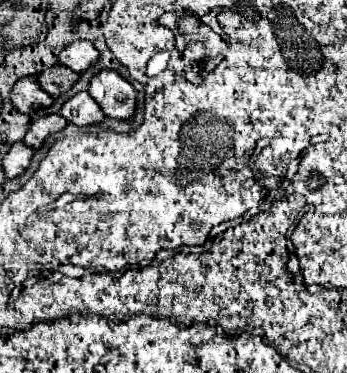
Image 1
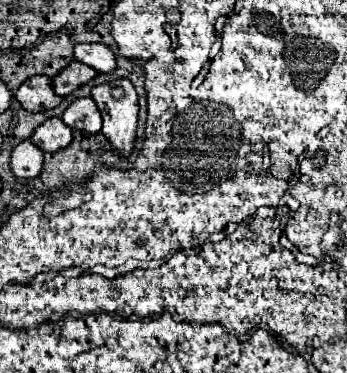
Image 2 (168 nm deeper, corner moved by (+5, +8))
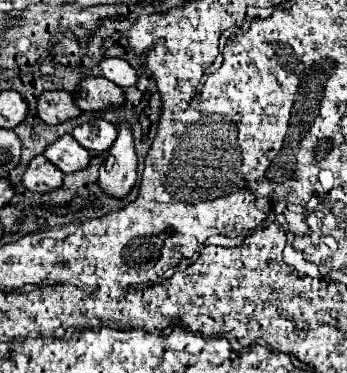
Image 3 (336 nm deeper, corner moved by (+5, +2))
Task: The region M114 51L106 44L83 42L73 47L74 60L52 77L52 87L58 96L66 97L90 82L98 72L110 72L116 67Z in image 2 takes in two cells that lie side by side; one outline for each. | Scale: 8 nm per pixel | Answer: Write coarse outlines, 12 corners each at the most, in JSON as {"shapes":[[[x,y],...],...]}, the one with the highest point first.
{"shapes":[[[83,42],[73,57],[99,72],[116,67],[106,44]],[[74,59],[52,77],[58,96],[66,97],[97,74]]]}

